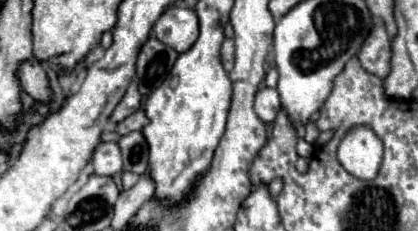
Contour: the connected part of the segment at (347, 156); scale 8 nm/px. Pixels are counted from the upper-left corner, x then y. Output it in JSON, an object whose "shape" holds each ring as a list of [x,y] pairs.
{"shape":[[[364,125],[352,127],[338,145],[337,159],[358,179],[369,181],[379,172],[384,146],[378,135]]]}

